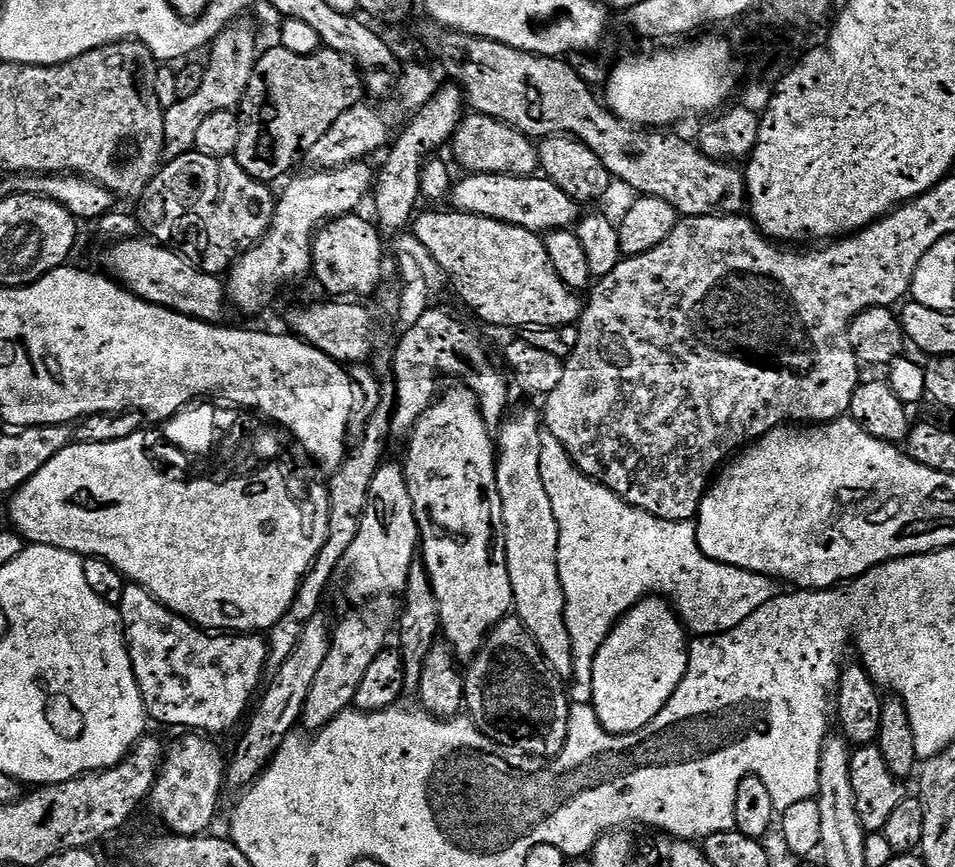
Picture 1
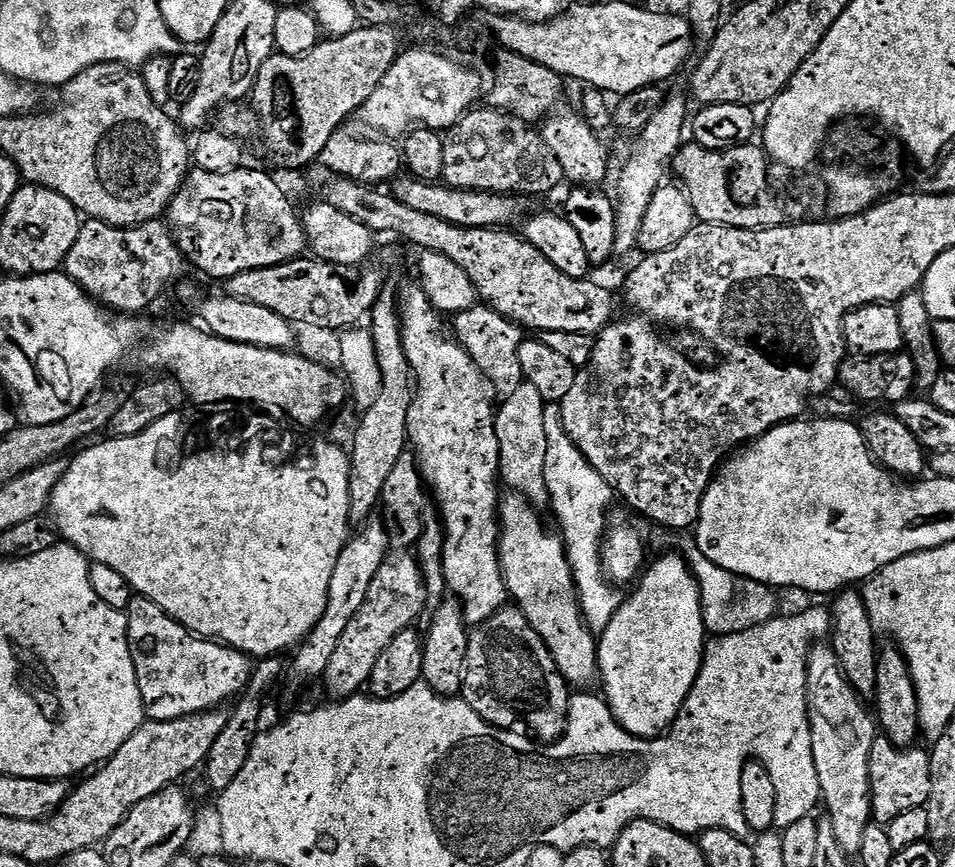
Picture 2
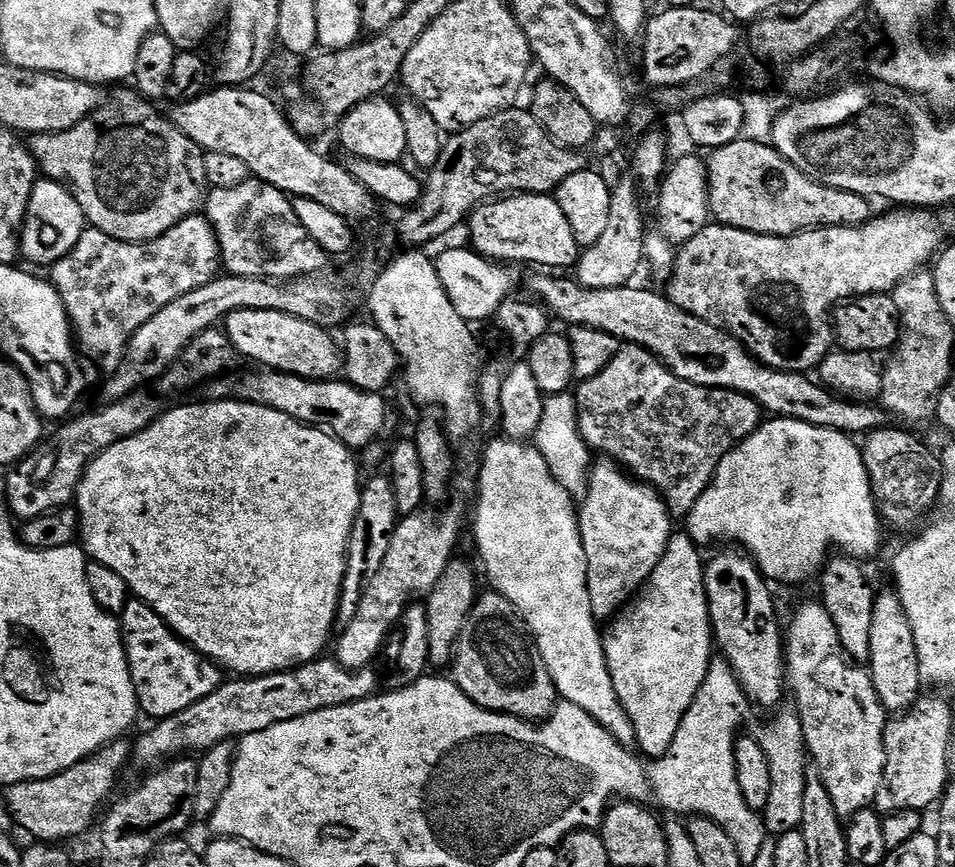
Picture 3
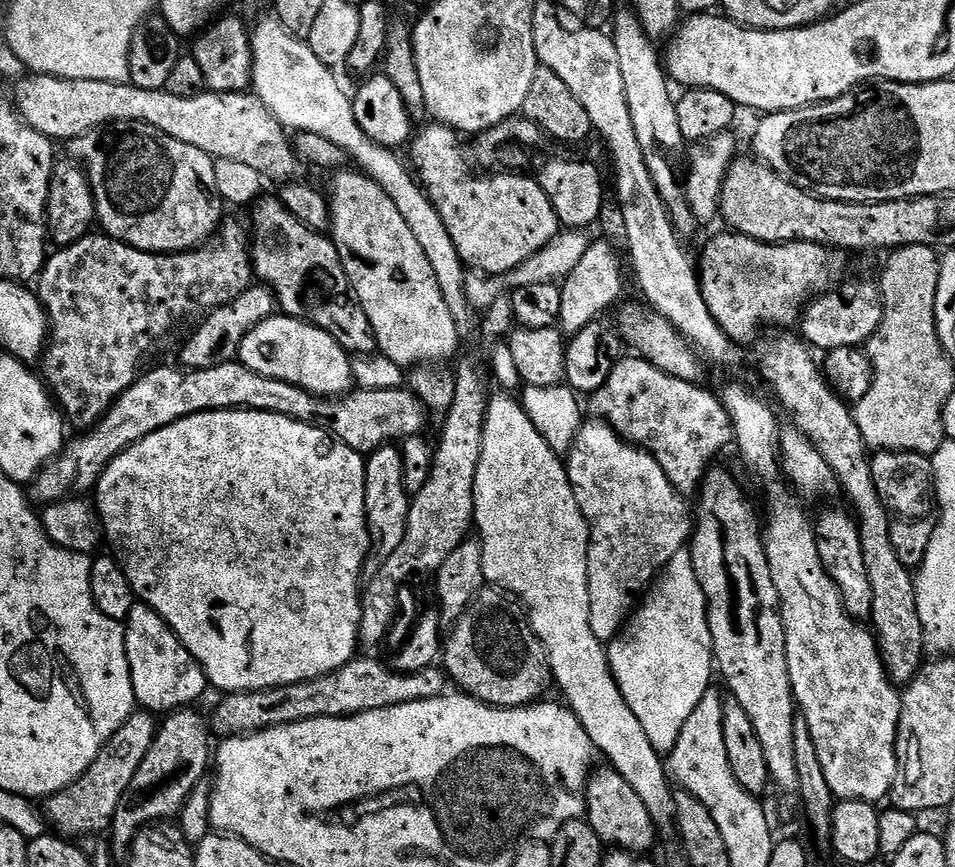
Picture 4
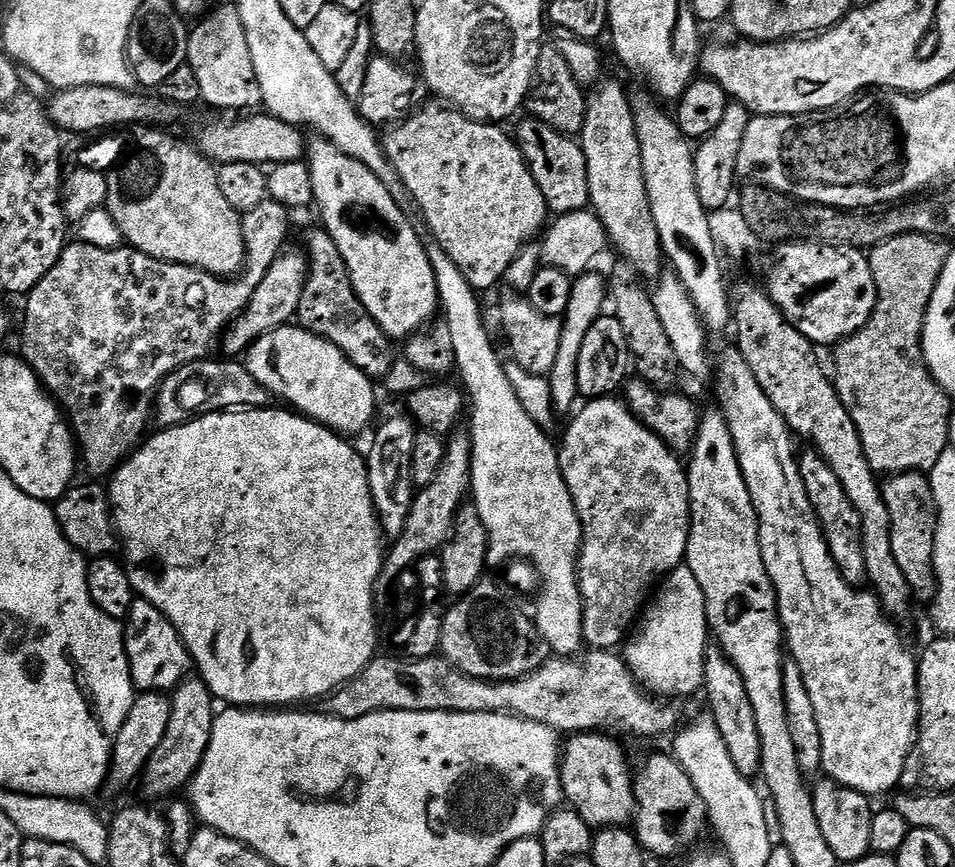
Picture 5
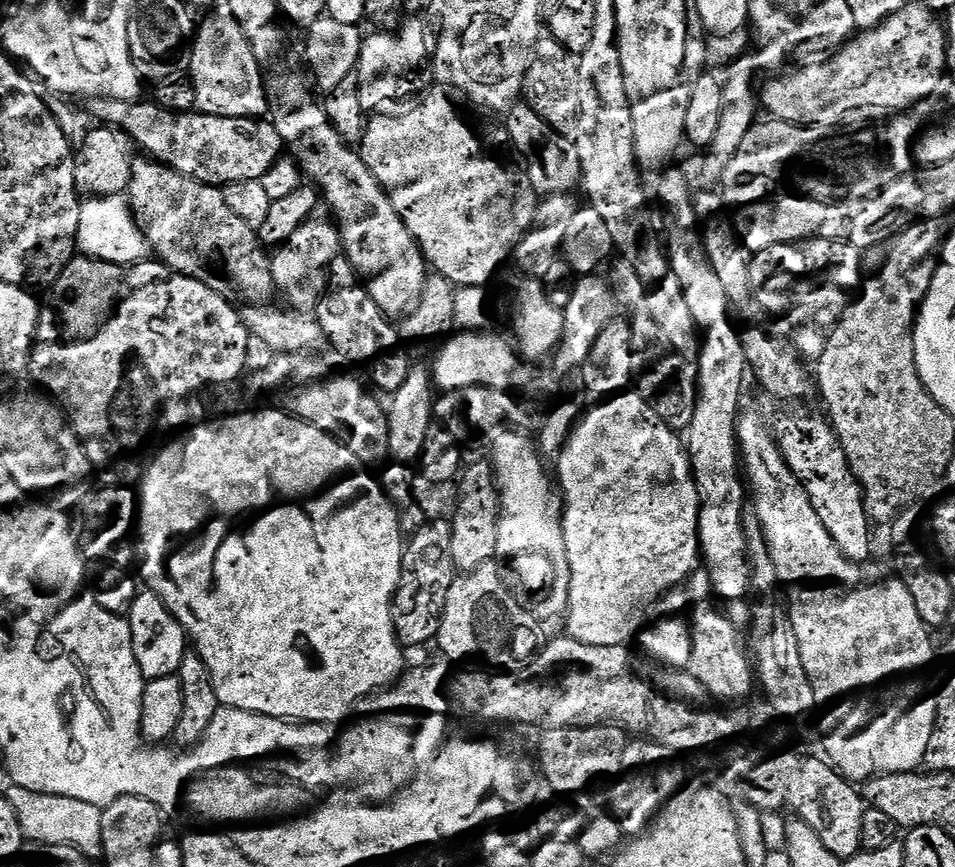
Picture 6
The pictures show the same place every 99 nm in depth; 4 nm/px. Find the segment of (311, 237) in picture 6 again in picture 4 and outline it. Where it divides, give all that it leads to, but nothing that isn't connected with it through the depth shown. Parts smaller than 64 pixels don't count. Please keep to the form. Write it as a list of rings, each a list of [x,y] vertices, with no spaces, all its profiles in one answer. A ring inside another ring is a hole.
[[[263,282],[253,283],[238,298],[226,302],[221,308],[213,308],[203,317],[196,328],[196,333],[189,338],[181,350],[180,356],[194,368],[209,368],[212,364],[227,364],[235,361],[240,354],[240,343],[248,331],[263,320],[268,320],[277,311],[276,293]]]

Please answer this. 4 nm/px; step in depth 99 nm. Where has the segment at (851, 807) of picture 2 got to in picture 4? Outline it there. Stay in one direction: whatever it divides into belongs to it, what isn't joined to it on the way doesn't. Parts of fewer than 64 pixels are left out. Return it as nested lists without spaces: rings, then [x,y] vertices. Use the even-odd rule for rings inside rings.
[[[778,480],[768,484],[769,516],[763,541],[770,574],[774,578],[774,586],[778,586],[780,613],[786,630],[786,662],[796,707],[810,726],[810,734],[818,750],[818,762],[822,762],[822,771],[833,794],[840,800],[880,802],[883,796],[885,799],[891,793],[896,780],[896,736],[900,726],[902,692],[888,678],[873,629],[846,610],[838,586],[822,566],[822,558],[818,558],[813,521],[808,521],[807,514],[800,509],[797,493],[787,483],[784,484]]]

